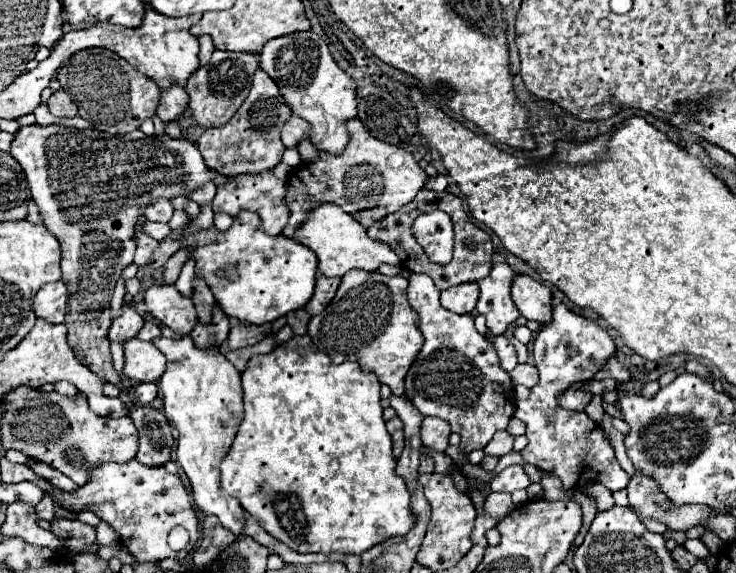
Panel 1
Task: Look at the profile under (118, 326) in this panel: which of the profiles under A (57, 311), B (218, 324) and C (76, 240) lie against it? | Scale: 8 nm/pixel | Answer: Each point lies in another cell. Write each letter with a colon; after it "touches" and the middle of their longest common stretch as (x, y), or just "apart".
A: apart
B: apart
C: touches (108, 331)

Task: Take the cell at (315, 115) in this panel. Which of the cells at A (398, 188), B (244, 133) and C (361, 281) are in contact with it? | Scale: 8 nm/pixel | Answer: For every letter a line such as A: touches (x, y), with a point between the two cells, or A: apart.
A: touches (345, 144)
B: touches (278, 88)
C: apart

